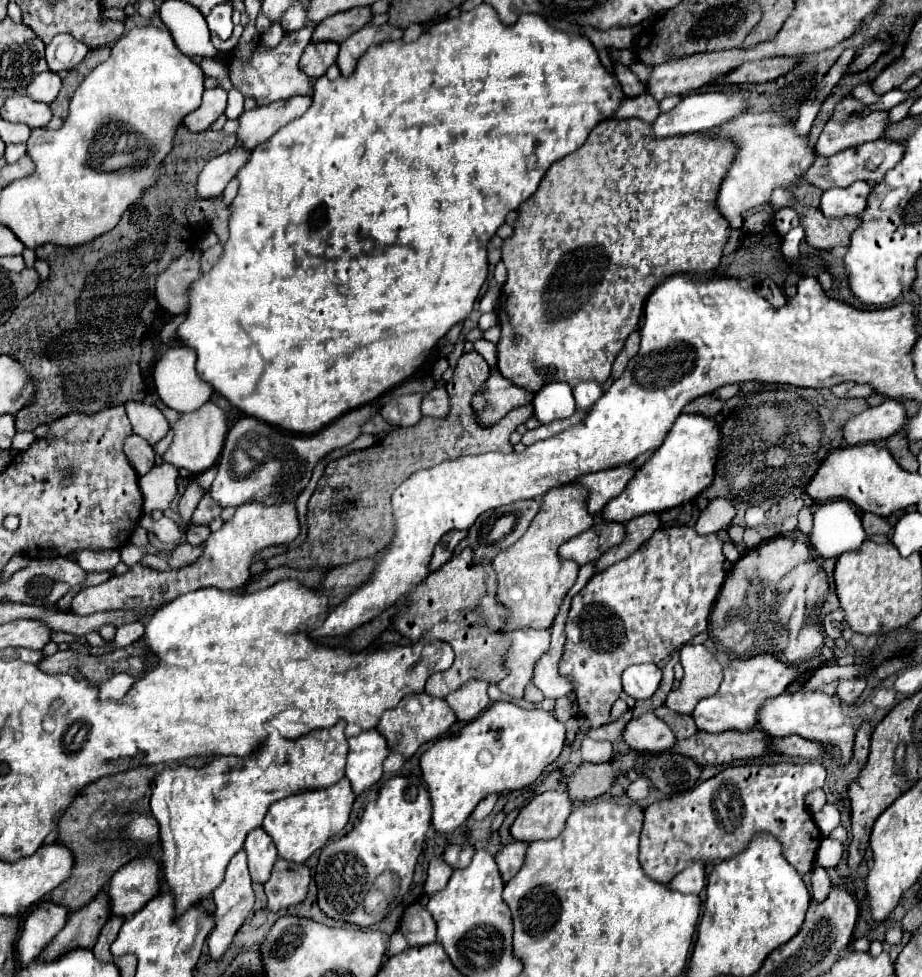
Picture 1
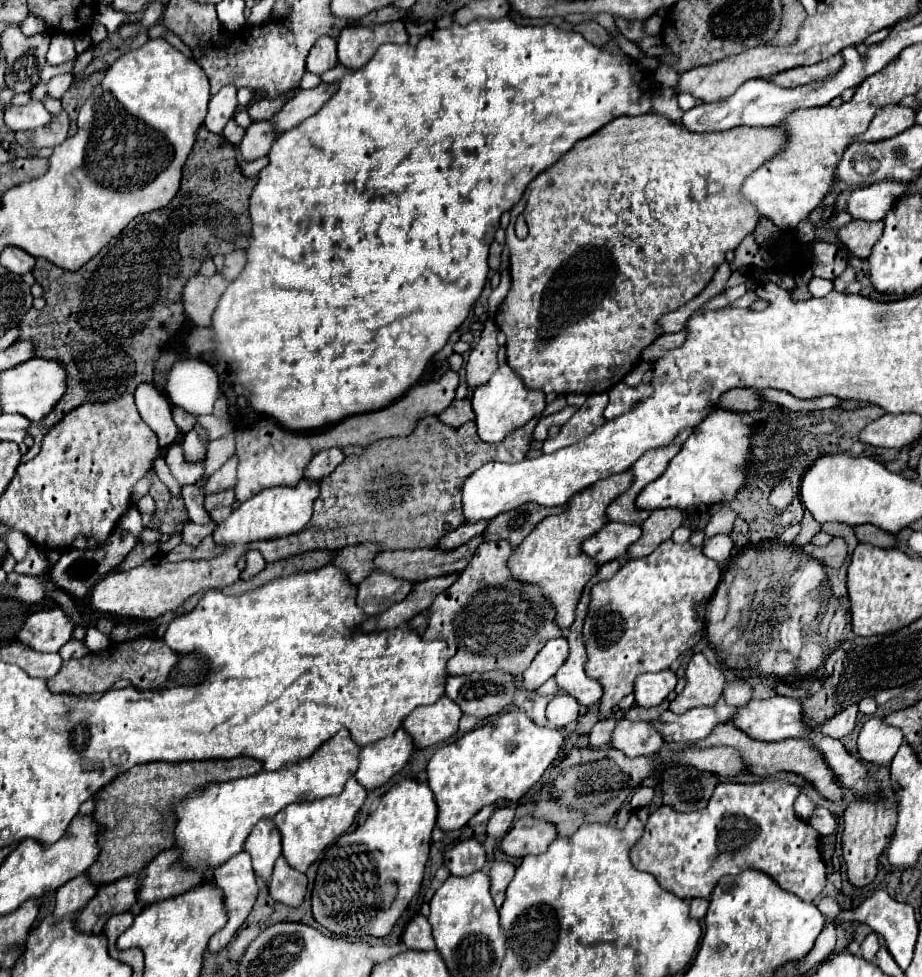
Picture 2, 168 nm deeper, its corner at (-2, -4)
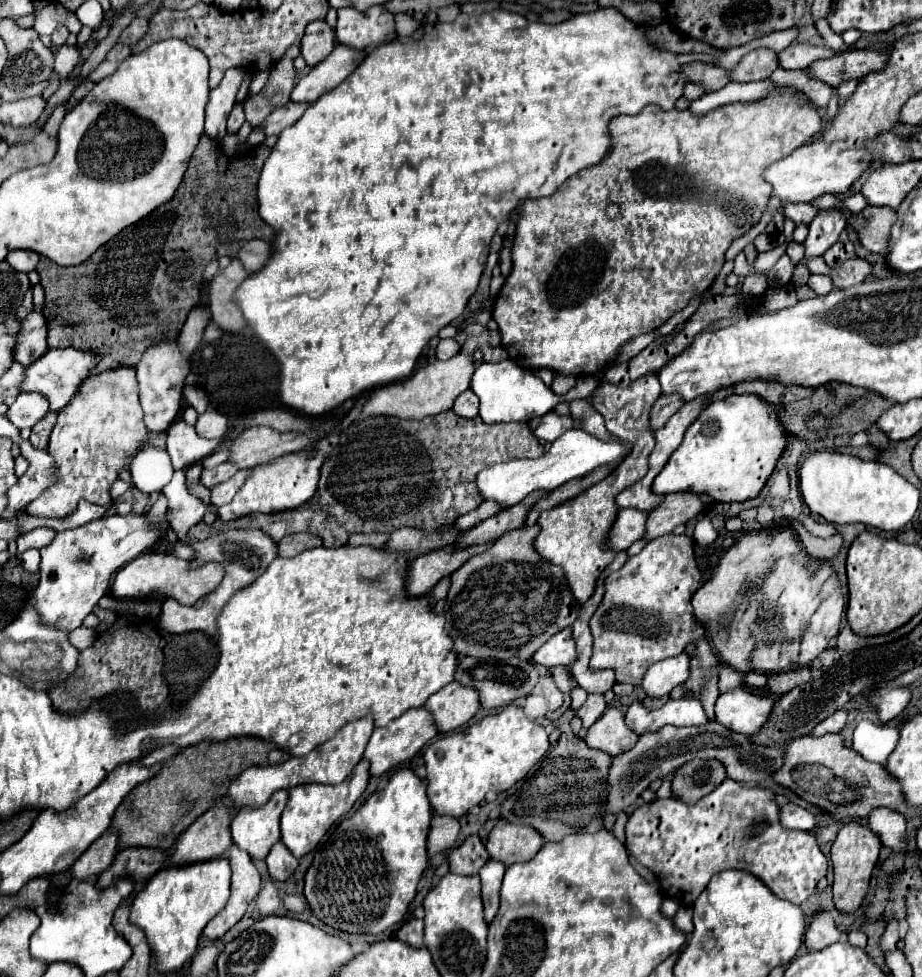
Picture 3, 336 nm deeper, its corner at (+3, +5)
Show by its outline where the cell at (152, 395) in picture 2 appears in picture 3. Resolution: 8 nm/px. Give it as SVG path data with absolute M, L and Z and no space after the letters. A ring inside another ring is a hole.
M175 341L159 343L143 355L143 359L137 363L135 371L137 371L137 381L139 381L139 399L141 399L141 407L145 413L145 425L153 433L163 433L179 415L181 389L183 389L185 377L189 373L189 363L179 353Z

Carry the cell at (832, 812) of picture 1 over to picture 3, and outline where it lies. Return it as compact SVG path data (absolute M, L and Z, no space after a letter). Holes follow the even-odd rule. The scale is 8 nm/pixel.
M783 805L781 807L781 823L785 827L791 827L791 829L803 829L803 831L813 831L815 829L815 815L805 809L805 807L799 807L799 805Z

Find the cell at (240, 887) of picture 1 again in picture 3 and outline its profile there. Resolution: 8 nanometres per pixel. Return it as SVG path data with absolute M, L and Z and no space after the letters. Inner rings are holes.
M233 845L225 851L223 857L229 861L233 871L231 897L227 907L217 917L213 917L203 929L203 935L207 939L223 937L245 915L249 901L253 901L261 889L261 875L255 869L247 851L241 851L239 847Z

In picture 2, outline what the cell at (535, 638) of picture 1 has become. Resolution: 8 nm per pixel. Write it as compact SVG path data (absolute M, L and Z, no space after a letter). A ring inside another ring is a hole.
M566 638L548 640L544 650L540 650L540 654L536 654L530 668L522 674L522 682L520 682L522 688L536 690L538 686L542 686L548 678L552 678L558 672L558 668L566 662L566 658L568 658Z

